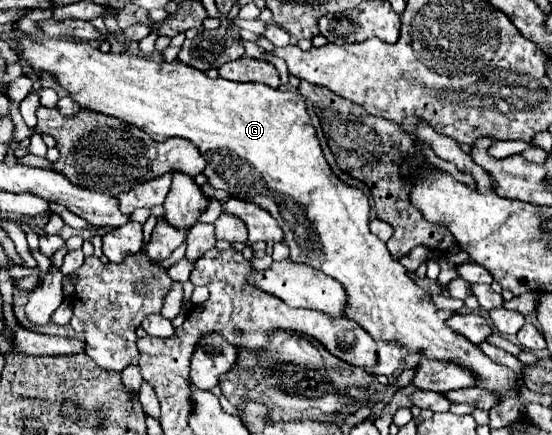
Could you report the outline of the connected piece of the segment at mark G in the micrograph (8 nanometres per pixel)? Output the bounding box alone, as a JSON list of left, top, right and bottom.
[21,36,517,400]

